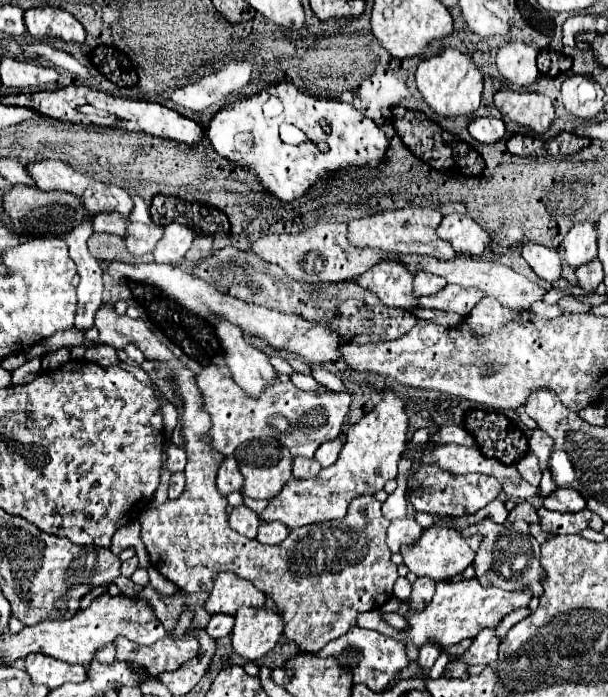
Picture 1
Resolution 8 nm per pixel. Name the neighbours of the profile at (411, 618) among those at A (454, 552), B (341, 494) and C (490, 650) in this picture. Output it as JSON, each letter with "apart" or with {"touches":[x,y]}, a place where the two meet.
{"A":{"touches":[445,580]},"B":"apart","C":{"touches":[483,628]}}

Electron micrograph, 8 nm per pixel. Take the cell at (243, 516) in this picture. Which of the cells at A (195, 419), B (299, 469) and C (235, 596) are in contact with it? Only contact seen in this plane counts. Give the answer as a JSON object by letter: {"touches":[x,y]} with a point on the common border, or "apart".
{"A":{"touches":[237,531]},"B":"apart","C":"apart"}

